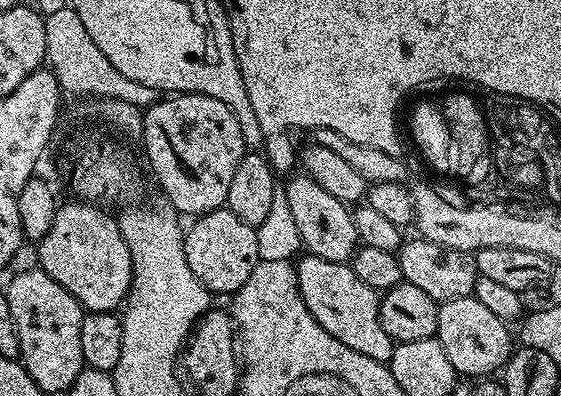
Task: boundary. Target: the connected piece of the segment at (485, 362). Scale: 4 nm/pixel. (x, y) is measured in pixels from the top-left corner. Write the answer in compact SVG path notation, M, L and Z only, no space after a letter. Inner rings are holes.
M474 295L442 301L439 306L435 338L442 343L442 351L446 351L450 363L454 363L457 374L471 379L488 379L499 374L514 352L514 337L508 334L505 321L478 303Z

